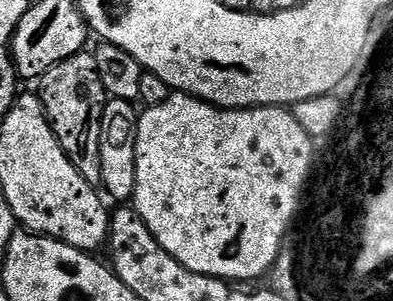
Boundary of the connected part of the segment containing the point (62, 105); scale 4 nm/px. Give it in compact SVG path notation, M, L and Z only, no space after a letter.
M82 51L73 57L63 59L39 78L39 96L45 108L45 117L55 131L67 159L87 179L87 183L97 187L103 179L103 159L99 155L99 139L107 94L99 79L99 67L93 53Z

